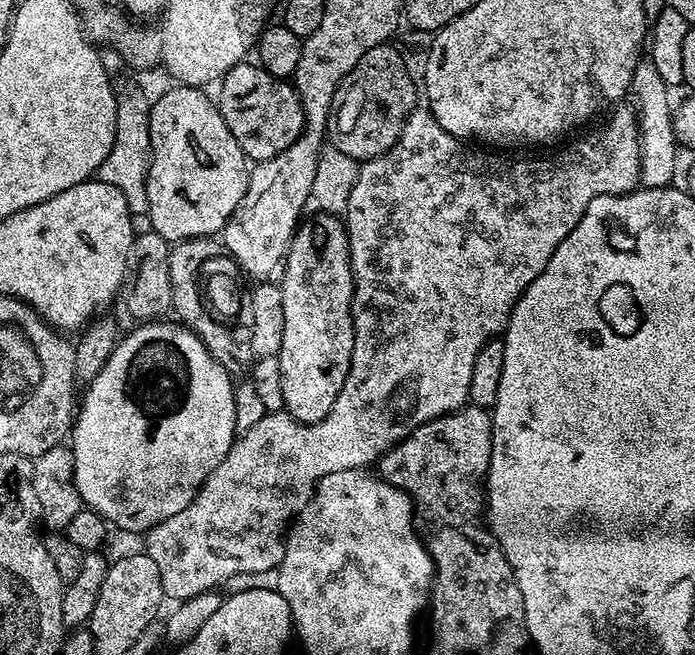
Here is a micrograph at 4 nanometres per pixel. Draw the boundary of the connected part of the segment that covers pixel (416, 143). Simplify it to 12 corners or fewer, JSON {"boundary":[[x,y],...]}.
{"boundary":[[417,107],[350,190],[354,350],[149,528],[169,601],[279,569],[317,484],[469,403],[637,109],[507,160]]}

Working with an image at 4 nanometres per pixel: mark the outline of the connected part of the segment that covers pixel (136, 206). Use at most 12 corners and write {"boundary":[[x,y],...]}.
{"boundary":[[135,87],[117,99],[115,145],[97,179],[147,214],[151,103]]}

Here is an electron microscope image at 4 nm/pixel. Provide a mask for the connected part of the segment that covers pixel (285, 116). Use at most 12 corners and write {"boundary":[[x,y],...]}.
{"boundary":[[245,60],[218,107],[253,163],[304,133],[287,79]]}

